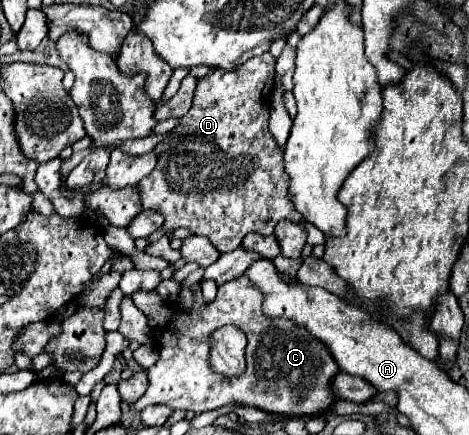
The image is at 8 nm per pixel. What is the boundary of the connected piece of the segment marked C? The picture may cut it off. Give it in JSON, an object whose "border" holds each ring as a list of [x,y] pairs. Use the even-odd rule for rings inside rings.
{"border":[[[244,276],[222,284],[216,300],[206,306],[198,286],[194,286],[194,292],[194,308],[186,314],[178,312],[174,304],[162,302],[156,292],[136,292],[132,296],[134,304],[148,316],[160,350],[160,360],[146,370],[146,394],[128,404],[132,414],[140,414],[150,404],[164,404],[172,410],[192,410],[194,414],[200,414],[230,402],[238,402],[242,406],[254,406],[274,414],[312,416],[326,412],[326,408],[336,400],[330,394],[330,380],[338,372],[338,366],[328,348],[290,320],[268,320],[264,314],[260,314],[260,292],[252,290]],[[226,324],[238,326],[248,336],[246,372],[238,378],[214,376],[214,372],[208,368],[210,334]]]}

